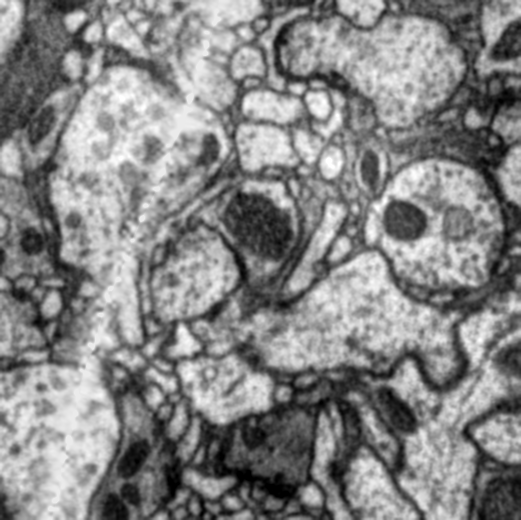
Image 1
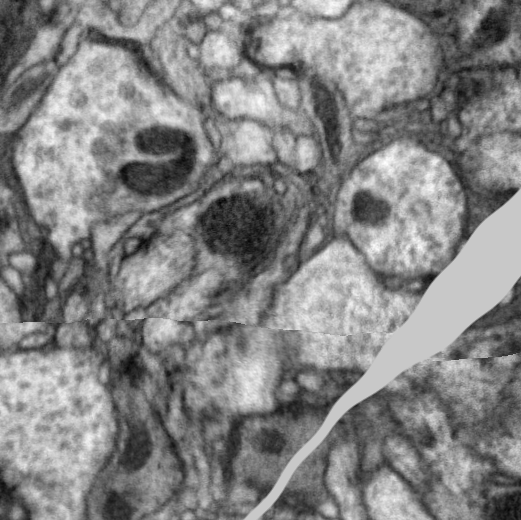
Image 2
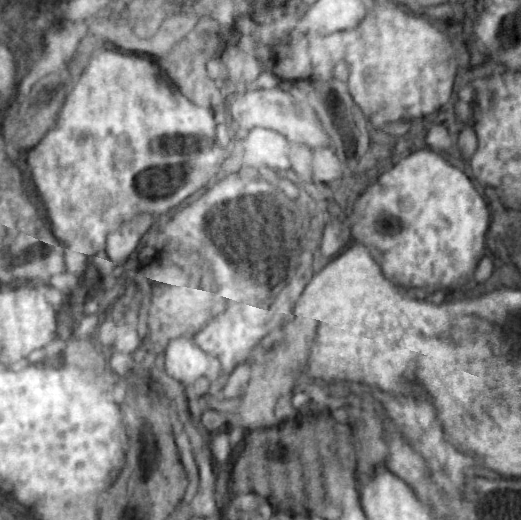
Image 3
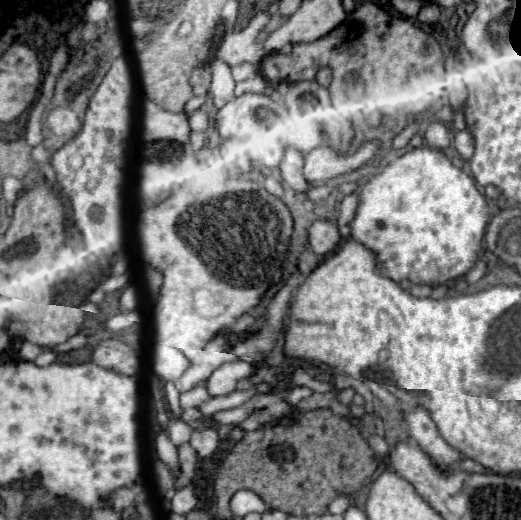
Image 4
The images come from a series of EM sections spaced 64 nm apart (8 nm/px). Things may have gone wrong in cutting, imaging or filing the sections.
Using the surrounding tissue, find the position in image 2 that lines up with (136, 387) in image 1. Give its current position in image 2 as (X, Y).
(129, 376)

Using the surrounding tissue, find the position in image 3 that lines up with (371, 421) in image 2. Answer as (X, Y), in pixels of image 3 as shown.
(366, 420)

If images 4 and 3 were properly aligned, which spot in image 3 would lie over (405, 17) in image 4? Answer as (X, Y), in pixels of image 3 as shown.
(421, 12)

